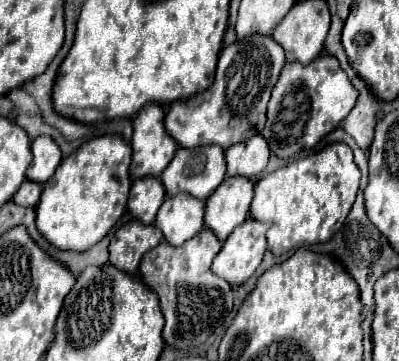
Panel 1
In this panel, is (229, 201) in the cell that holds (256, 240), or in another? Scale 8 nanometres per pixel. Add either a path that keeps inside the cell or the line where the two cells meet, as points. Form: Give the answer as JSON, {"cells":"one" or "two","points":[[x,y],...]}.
{"cells":"two","points":[[223,243],[230,237],[230,234],[232,234],[232,232],[234,232],[234,230],[238,226],[240,226],[240,224],[243,224],[249,217]]}

